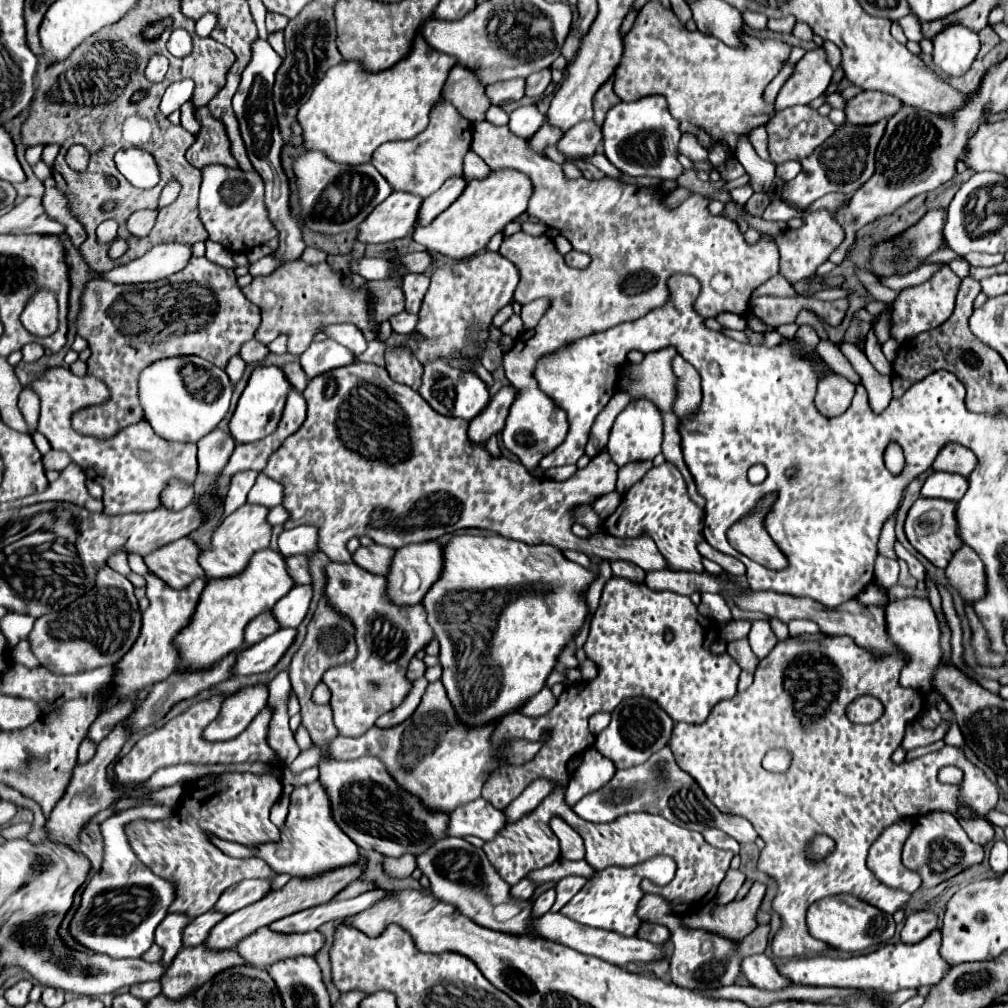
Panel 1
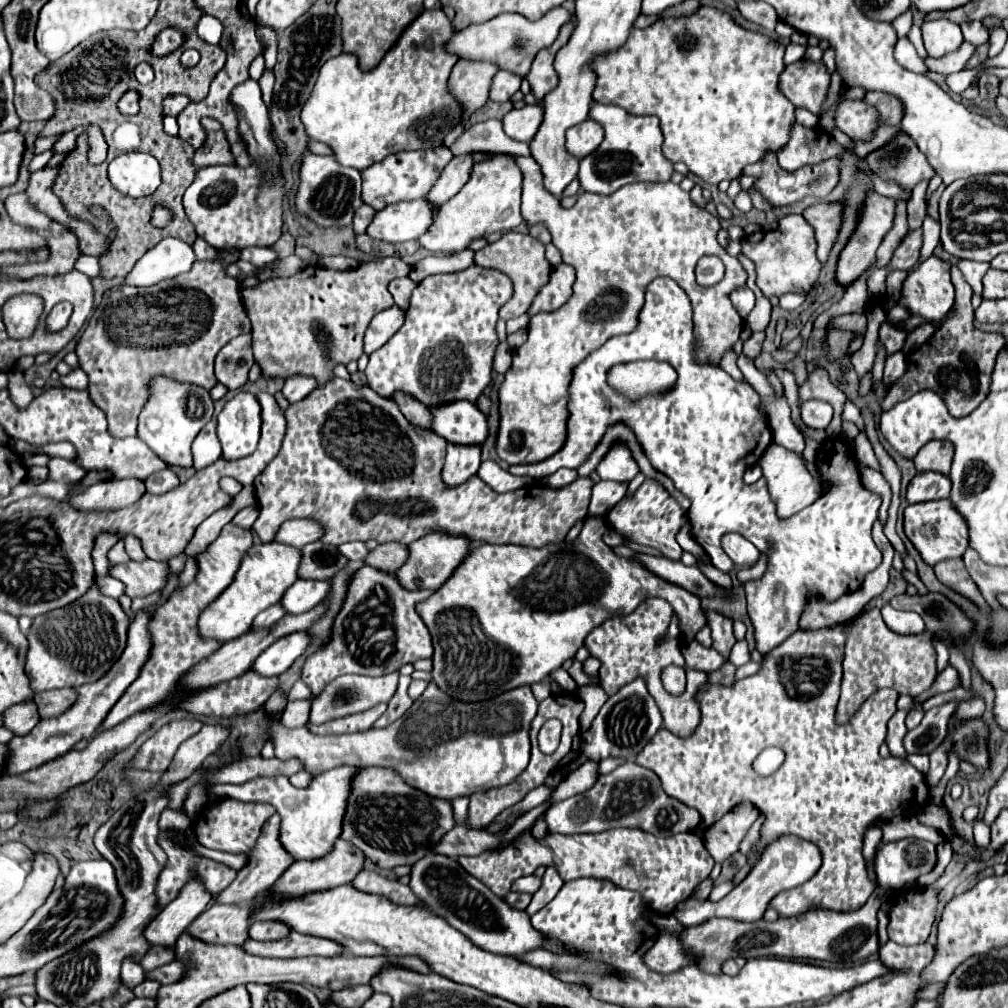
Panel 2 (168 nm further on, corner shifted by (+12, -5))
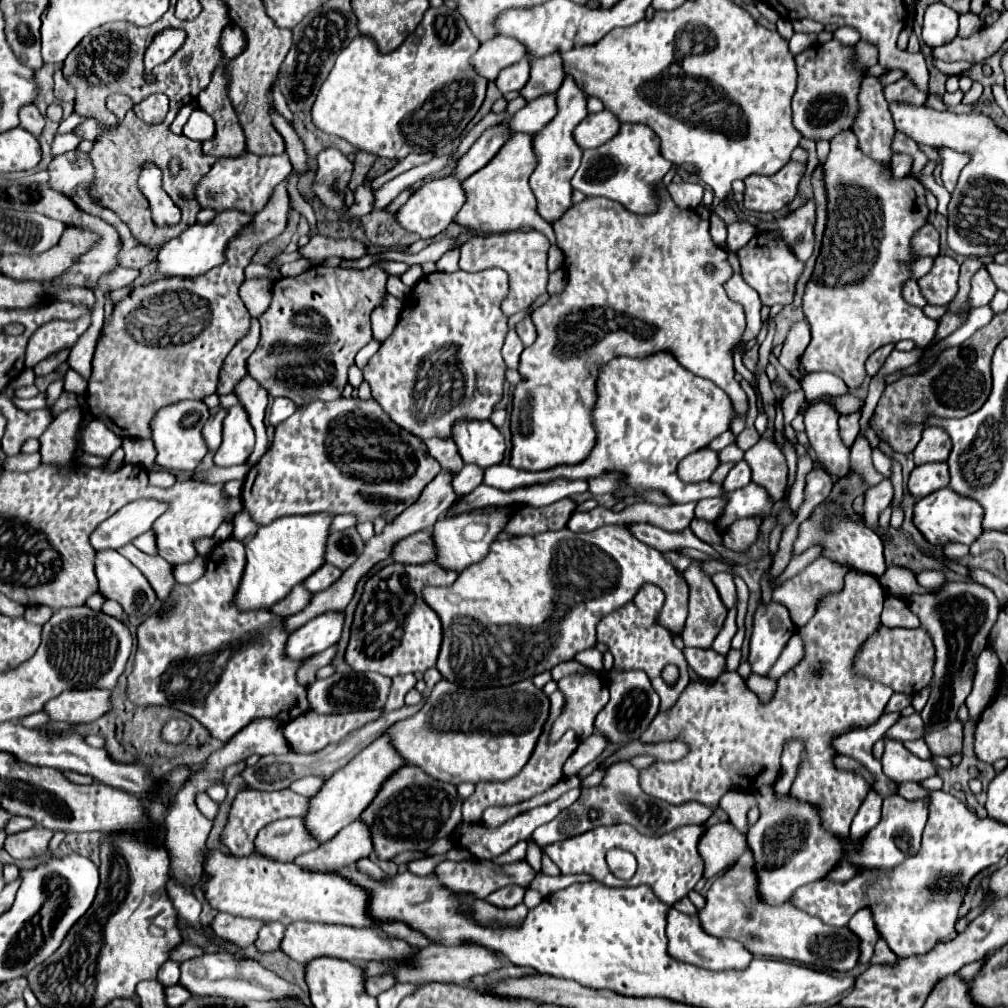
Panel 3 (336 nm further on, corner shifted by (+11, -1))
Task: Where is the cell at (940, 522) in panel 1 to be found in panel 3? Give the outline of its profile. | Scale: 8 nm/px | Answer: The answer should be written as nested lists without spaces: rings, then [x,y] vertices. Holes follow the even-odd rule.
[[[951,488],[937,490],[921,500],[917,500],[913,508],[913,522],[917,530],[925,536],[925,540],[933,546],[945,546],[949,542],[959,542],[959,544],[973,544],[981,536],[981,518],[983,518],[983,508],[973,502],[971,498],[965,498]]]

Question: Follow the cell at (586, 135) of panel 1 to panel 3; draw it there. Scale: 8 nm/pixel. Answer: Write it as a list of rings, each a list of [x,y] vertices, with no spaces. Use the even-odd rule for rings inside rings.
[[[603,110],[597,114],[589,114],[585,120],[581,120],[573,132],[573,138],[577,140],[581,150],[587,150],[605,144],[615,136],[617,130],[619,130],[617,116],[613,116],[609,110]]]

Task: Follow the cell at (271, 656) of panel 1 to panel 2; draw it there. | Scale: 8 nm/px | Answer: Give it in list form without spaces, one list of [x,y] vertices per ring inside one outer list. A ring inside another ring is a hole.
[[[294,632],[292,636],[284,636],[284,640],[278,640],[258,656],[252,670],[260,672],[262,676],[284,674],[296,662],[296,658],[306,652],[310,642],[312,638],[308,632]]]

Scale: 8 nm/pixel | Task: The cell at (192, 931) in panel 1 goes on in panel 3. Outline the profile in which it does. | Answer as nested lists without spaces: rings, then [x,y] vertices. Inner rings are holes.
[[[219,912],[215,916],[215,920],[211,922],[211,930],[225,938],[225,940],[231,940],[243,948],[251,946],[255,940],[257,940],[257,932],[259,928],[263,926],[265,922],[261,920],[249,920],[249,918],[235,918],[235,916],[229,916],[225,912]]]

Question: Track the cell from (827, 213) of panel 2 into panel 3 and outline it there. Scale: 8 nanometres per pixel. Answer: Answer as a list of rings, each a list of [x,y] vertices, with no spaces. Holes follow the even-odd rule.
[[[807,202],[793,214],[775,218],[759,226],[759,230],[763,232],[779,232],[781,238],[795,252],[795,256],[803,262],[813,254],[813,244],[815,244],[813,228],[815,228],[815,202]]]

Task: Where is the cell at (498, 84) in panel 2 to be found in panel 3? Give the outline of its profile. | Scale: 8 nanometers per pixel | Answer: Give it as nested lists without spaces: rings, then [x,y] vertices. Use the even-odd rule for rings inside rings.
[[[519,60],[517,64],[511,64],[507,68],[503,68],[495,80],[497,88],[507,94],[513,90],[521,90],[525,86],[525,82],[529,80],[529,60]]]

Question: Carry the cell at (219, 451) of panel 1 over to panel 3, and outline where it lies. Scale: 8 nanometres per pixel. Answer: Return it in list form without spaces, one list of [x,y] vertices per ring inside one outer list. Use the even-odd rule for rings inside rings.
[[[217,410],[205,424],[203,428],[203,440],[207,444],[209,452],[217,452],[219,444],[221,444],[221,424],[225,418],[225,410]]]

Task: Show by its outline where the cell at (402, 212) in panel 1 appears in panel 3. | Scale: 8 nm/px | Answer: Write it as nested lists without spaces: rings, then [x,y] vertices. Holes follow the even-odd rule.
[[[447,176],[447,178],[437,178],[431,180],[427,184],[423,184],[399,210],[397,210],[397,222],[401,222],[401,228],[405,228],[407,232],[415,232],[421,238],[435,238],[437,234],[441,234],[455,218],[455,214],[459,212],[459,208],[465,202],[465,192],[461,188],[461,182],[457,182],[455,178]]]

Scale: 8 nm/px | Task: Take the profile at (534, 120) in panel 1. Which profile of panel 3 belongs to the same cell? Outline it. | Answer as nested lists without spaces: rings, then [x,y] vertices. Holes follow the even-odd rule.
[[[545,94],[535,98],[533,102],[527,102],[519,112],[511,116],[507,122],[511,132],[523,132],[523,134],[537,134],[553,116],[557,114],[557,104],[553,94]]]

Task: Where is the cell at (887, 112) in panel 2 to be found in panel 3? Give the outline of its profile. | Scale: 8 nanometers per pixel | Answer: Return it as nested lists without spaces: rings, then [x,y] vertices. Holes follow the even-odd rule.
[[[897,80],[889,86],[883,88],[885,92],[885,100],[887,102],[905,102],[905,104],[913,104],[913,106],[923,106],[927,100],[927,94],[917,90],[909,80]]]

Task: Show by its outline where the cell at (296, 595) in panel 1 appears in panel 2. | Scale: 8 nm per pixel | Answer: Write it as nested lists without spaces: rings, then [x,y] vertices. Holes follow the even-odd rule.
[[[296,580],[288,592],[284,592],[284,608],[288,614],[300,614],[312,610],[318,602],[326,598],[330,590],[330,580]]]

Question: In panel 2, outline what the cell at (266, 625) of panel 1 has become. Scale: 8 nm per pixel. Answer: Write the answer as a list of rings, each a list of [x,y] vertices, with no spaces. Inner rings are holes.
[[[274,604],[272,608],[268,608],[268,610],[260,612],[260,616],[256,616],[256,620],[254,620],[254,626],[252,626],[252,628],[254,628],[254,630],[268,628],[268,626],[276,624],[284,614],[286,614],[284,606],[282,606],[282,604]]]

